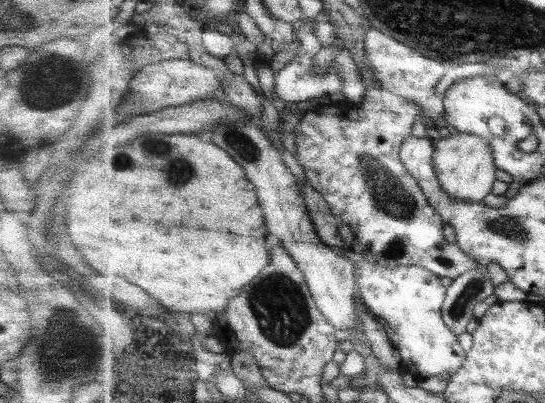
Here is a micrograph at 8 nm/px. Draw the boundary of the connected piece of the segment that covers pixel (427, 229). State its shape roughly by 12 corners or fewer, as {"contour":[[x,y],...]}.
{"contour":[[417,103],[316,105],[295,158],[385,268],[493,273],[405,170]]}

